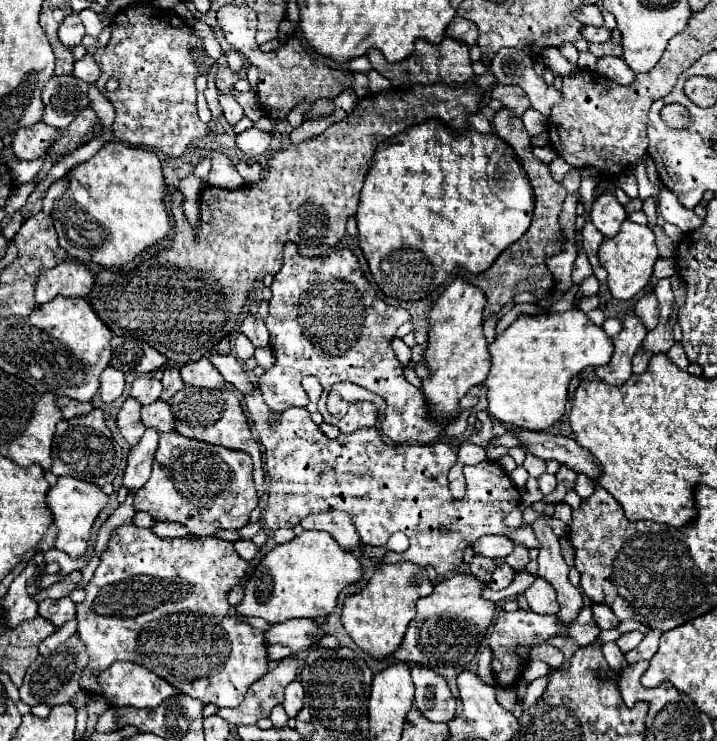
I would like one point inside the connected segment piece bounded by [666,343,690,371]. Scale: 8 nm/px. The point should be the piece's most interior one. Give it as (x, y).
(676, 354)

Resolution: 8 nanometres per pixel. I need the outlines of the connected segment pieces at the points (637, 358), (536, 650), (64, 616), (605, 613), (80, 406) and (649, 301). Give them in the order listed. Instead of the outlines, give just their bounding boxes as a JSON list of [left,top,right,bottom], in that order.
[[632,347,652,373],[530,641,564,669],[38,597,76,627],[592,605,620,629],[58,397,94,419],[634,293,658,331]]

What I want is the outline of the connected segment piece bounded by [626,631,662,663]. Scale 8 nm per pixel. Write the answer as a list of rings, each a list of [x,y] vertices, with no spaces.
[[[650,631],[650,633],[642,639],[642,643],[640,643],[634,651],[630,651],[630,653],[626,655],[626,661],[628,661],[628,663],[638,663],[638,661],[642,661],[642,659],[650,661],[652,655],[656,653],[656,649],[658,649],[658,637],[660,637],[660,635],[662,635],[662,631]]]

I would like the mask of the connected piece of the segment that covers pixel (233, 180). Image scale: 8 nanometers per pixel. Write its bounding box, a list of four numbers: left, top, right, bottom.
[206,153,244,189]

